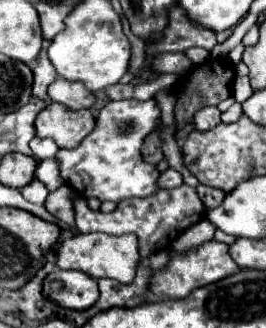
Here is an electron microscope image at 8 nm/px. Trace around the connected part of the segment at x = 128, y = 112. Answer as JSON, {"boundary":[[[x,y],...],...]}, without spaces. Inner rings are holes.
{"boundary":[[[136,98],[108,102],[96,120],[96,128],[74,148],[56,152],[56,160],[60,166],[60,174],[64,182],[74,188],[84,198],[98,198],[110,202],[122,202],[132,198],[146,198],[160,190],[158,178],[160,170],[142,160],[140,148],[144,138],[156,130],[160,124],[160,108],[154,98],[148,102],[140,102]]]}

